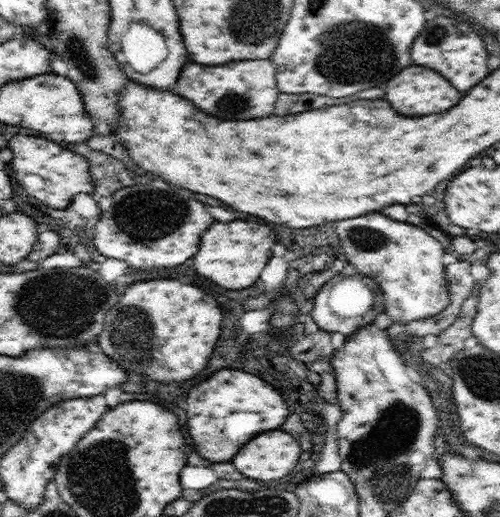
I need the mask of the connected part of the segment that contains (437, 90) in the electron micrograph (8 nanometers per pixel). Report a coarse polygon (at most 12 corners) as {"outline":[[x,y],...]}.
{"outline":[[413,64],[387,82],[399,114],[439,114],[461,94],[439,72]]}

